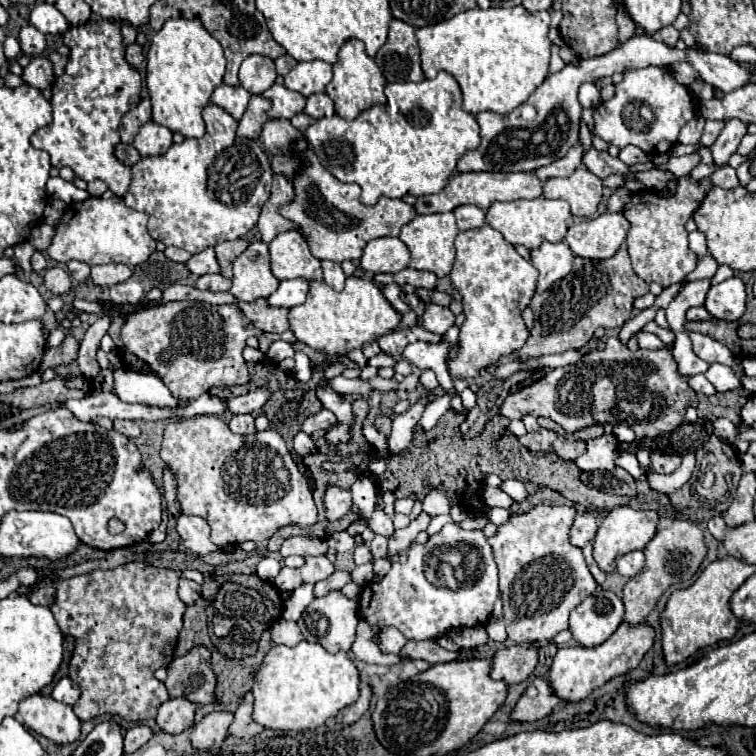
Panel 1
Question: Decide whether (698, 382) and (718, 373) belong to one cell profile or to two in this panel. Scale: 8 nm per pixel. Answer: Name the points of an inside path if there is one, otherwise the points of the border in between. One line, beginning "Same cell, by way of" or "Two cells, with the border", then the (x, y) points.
Two cells, with the border (705, 373), (706, 378), (710, 380), (710, 382), (716, 387), (718, 393)

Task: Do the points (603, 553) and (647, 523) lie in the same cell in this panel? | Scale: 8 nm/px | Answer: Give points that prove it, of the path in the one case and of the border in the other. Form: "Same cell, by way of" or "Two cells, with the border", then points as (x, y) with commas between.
Same cell, by way of (619, 535)

